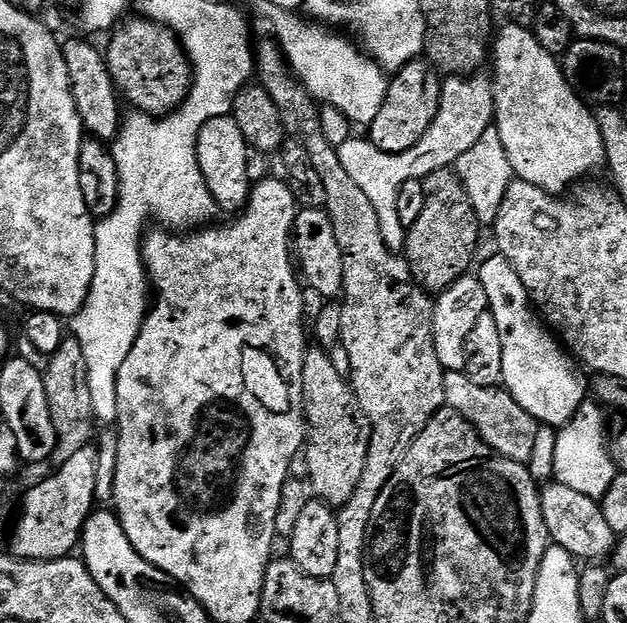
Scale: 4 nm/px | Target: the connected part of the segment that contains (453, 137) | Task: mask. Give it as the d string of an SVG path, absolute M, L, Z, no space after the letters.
M475 73L469 77L443 78L436 121L432 121L432 125L428 125L428 133L424 133L424 137L404 153L384 153L366 137L352 137L337 147L340 165L344 165L348 177L368 193L368 201L372 201L372 209L376 209L380 217L382 236L391 251L398 253L406 246L407 228L400 225L396 213L398 188L410 179L423 180L442 167L453 168L454 162L464 157L464 153L468 153L468 149L472 149L472 145L476 145L476 141L480 141L494 123L494 85L484 76Z

